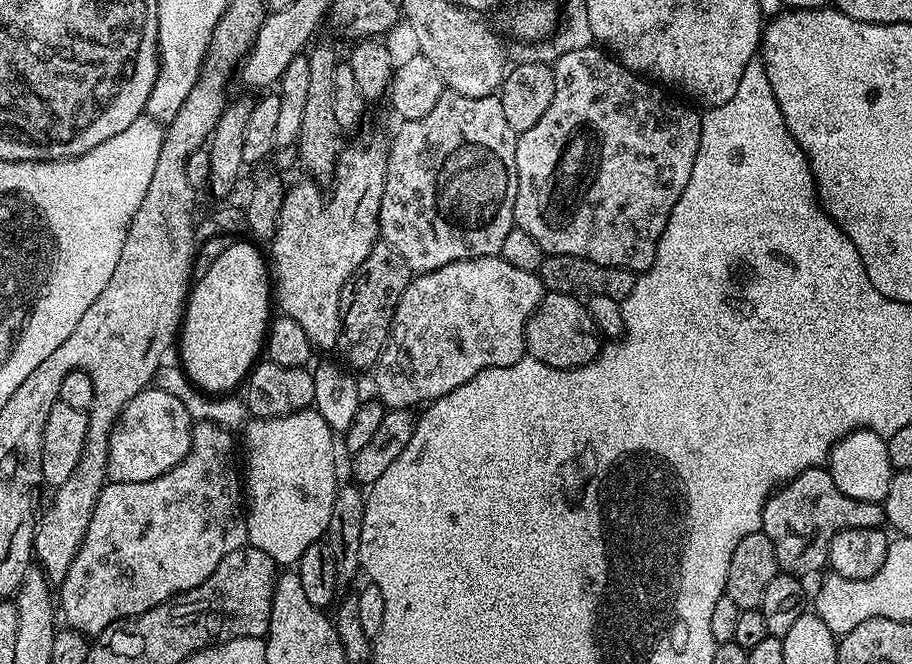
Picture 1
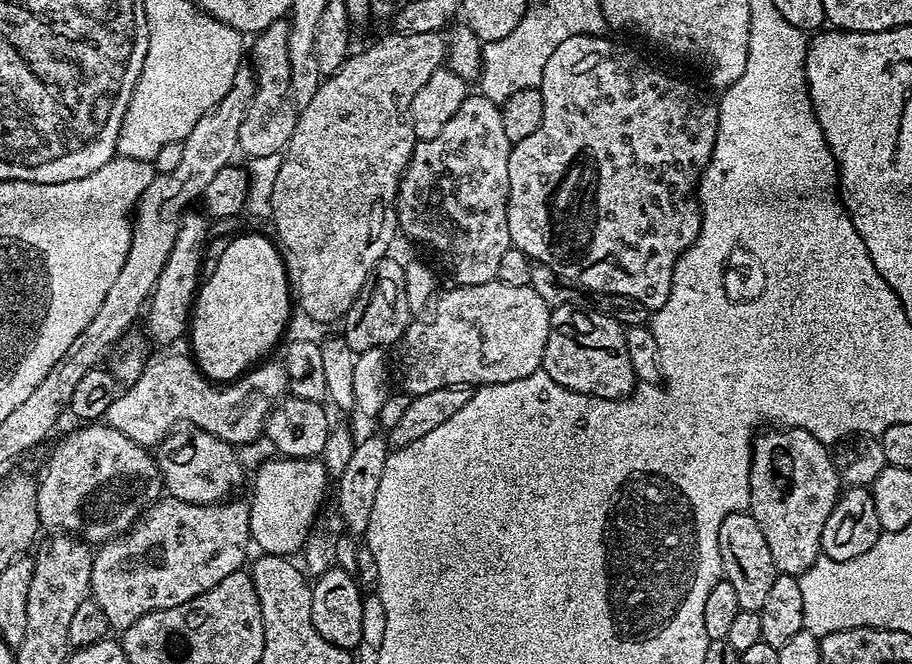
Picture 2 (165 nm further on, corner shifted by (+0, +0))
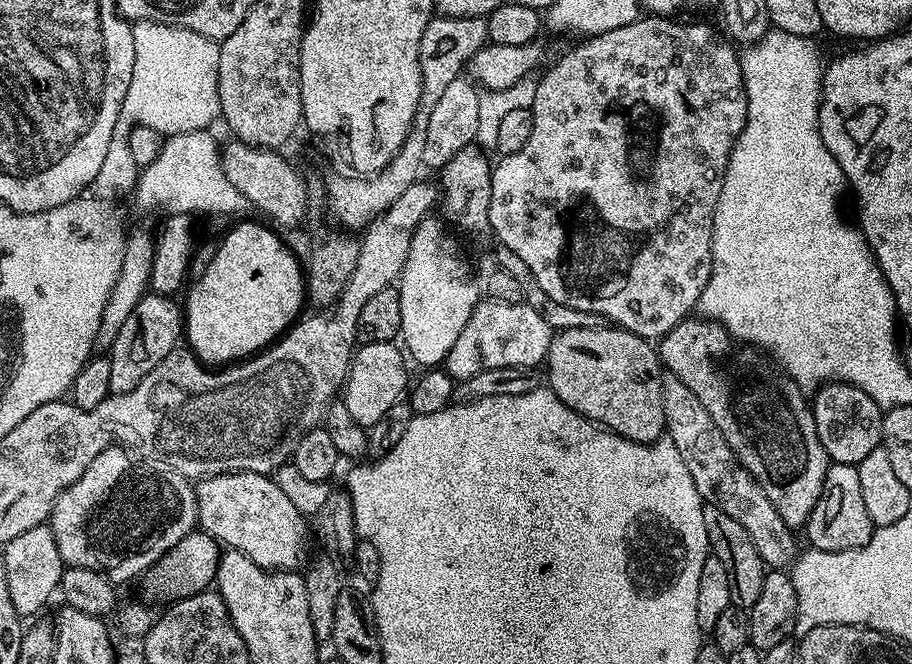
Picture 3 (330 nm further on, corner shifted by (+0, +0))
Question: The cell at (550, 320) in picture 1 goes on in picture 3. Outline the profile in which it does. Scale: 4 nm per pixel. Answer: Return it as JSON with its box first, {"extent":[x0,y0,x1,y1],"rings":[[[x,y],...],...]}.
{"extent":[546,328,665,444],"rings":[[[625,328],[557,331],[548,347],[546,384],[570,410],[630,442],[652,444],[665,435],[662,361],[649,341]]]}

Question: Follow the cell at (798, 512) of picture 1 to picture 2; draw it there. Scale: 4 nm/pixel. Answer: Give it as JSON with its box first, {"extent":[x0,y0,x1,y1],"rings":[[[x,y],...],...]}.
{"extent":[747,427,841,578],"rings":[[[777,427],[755,437],[747,511],[766,537],[777,573],[799,578],[820,559],[822,526],[826,526],[841,491],[833,453],[814,434],[801,428]]]}

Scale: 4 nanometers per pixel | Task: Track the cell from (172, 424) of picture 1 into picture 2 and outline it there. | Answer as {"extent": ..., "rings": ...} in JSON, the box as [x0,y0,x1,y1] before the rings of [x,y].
{"extent":[154,426,246,504],"rings":[[[191,426],[185,427],[183,430],[169,432],[166,439],[155,449],[154,459],[156,467],[160,469],[160,478],[167,495],[171,499],[182,500],[184,502],[194,502],[195,504],[221,503],[225,498],[231,497],[235,493],[232,491],[246,477],[246,471],[239,464],[239,460],[236,457],[236,448],[233,445],[228,444],[225,440],[218,438],[214,434]]]}

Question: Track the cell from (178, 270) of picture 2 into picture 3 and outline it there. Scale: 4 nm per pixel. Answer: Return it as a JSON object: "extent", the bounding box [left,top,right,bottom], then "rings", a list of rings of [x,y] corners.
{"extent":[107,294,182,396],"rings":[[[146,294],[130,310],[130,318],[122,322],[122,330],[114,338],[107,353],[110,362],[110,393],[117,396],[126,394],[150,374],[170,354],[172,349],[177,347],[179,338],[182,336],[182,308],[175,304],[172,296],[162,296],[159,294]]]}

